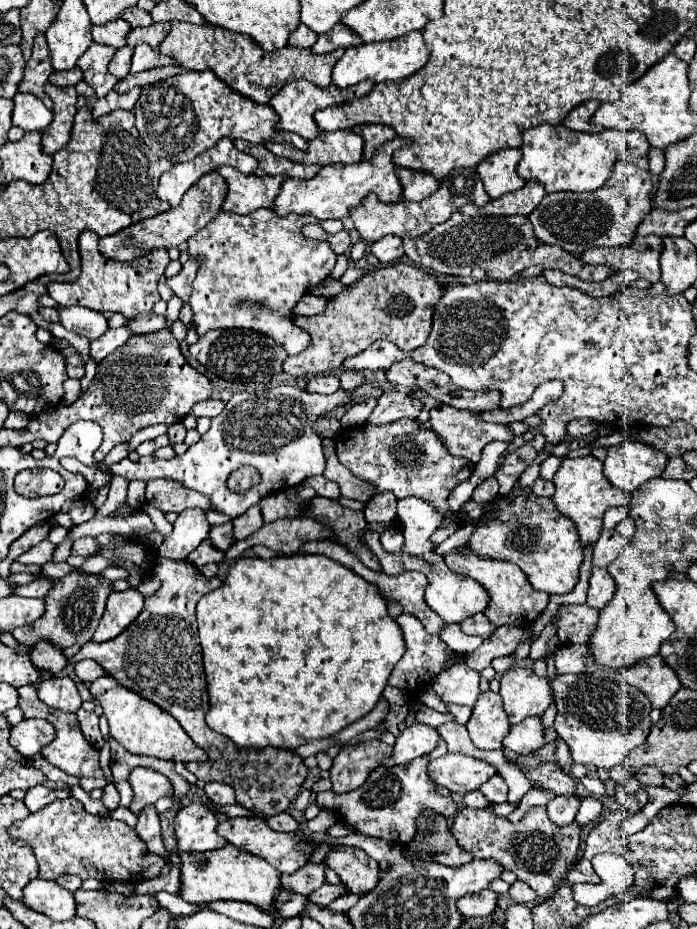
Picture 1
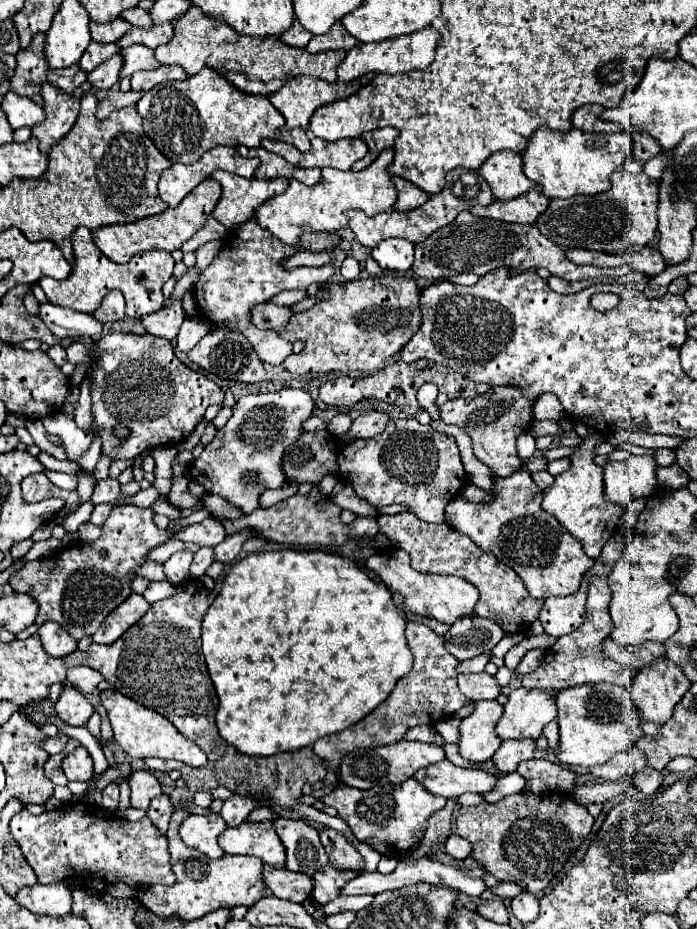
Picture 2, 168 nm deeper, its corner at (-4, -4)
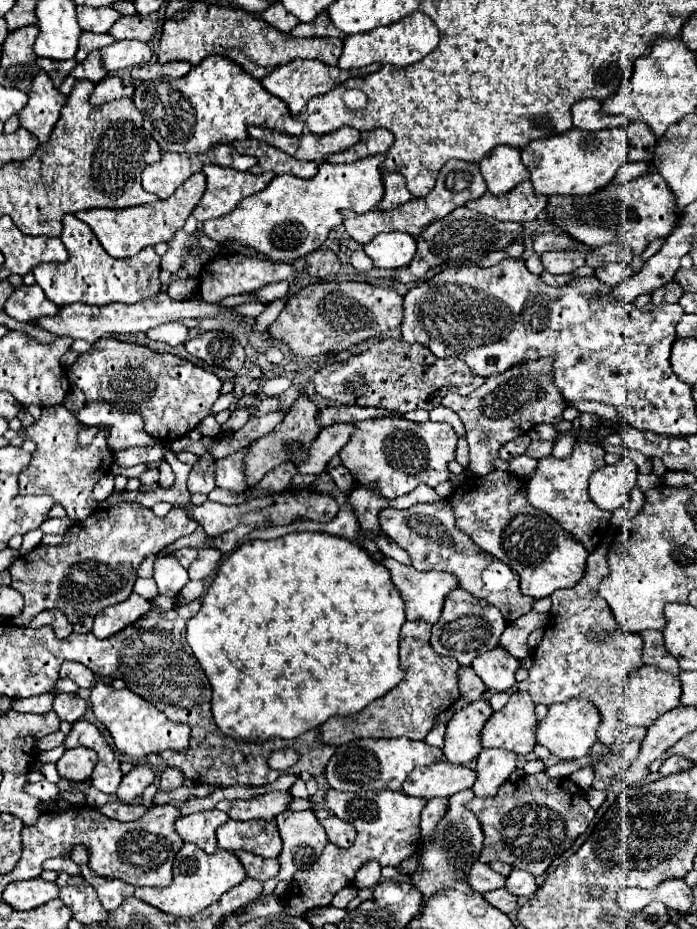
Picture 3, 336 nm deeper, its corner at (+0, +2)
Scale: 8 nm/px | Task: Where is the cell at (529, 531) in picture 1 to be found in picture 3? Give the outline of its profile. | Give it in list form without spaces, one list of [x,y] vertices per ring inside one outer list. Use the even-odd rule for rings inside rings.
[[[510,472],[472,476],[446,502],[454,510],[456,528],[466,532],[484,552],[490,552],[520,574],[520,590],[524,594],[546,598],[554,590],[572,588],[582,578],[588,552],[552,516],[528,504],[522,478]]]

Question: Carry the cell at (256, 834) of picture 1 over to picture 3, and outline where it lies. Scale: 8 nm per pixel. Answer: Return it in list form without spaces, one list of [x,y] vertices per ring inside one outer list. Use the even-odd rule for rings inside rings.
[[[228,820],[216,830],[216,836],[218,846],[224,850],[246,850],[262,858],[278,858],[282,848],[276,824],[268,824],[266,820]]]

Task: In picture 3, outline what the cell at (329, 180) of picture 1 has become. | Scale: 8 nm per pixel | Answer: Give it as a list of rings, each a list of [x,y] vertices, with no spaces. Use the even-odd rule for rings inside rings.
[[[376,154],[352,164],[320,162],[318,174],[310,180],[290,174],[276,176],[262,192],[244,198],[228,216],[204,222],[204,234],[216,242],[236,240],[244,246],[252,246],[260,254],[278,262],[302,258],[320,248],[328,232],[342,222],[342,208],[360,214],[376,208],[384,196],[382,172],[378,168],[384,158],[384,154]]]

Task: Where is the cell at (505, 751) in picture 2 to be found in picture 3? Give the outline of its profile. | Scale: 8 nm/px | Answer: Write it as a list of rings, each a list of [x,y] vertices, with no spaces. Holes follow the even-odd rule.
[[[486,748],[478,756],[478,778],[472,786],[476,796],[494,796],[496,790],[508,780],[508,776],[516,770],[518,756],[500,748]]]

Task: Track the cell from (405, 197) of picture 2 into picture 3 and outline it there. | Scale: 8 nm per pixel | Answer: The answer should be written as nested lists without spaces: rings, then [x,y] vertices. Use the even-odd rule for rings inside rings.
[[[388,172],[388,174],[382,174],[382,178],[384,178],[386,194],[378,204],[380,210],[396,208],[396,206],[400,206],[400,204],[404,204],[404,202],[408,202],[412,198],[412,194],[406,188],[406,180],[404,180],[404,176],[400,172],[392,172],[392,174]]]

